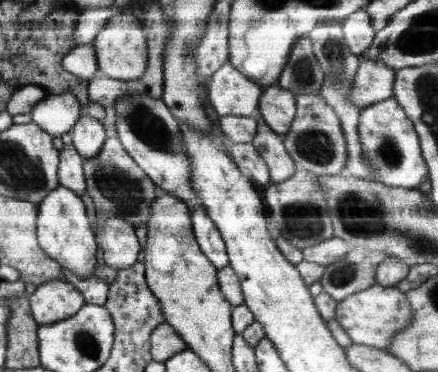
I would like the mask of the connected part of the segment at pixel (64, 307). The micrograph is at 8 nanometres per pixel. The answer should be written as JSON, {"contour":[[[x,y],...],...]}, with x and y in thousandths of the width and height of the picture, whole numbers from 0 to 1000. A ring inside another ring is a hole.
{"contour":[[[114,753],[64,796],[73,849],[89,876],[174,847],[194,823],[187,790],[155,755]]]}

